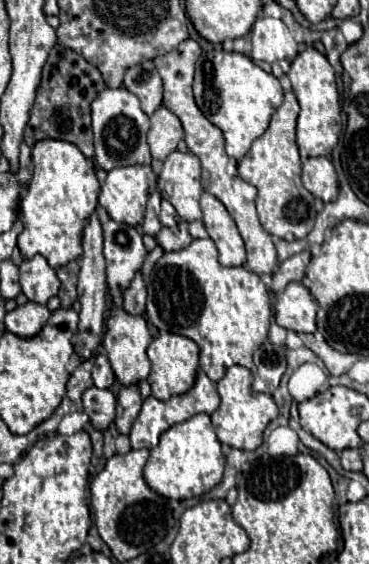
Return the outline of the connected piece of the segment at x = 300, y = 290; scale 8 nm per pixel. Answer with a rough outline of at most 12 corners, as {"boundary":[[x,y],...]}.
{"boundary":[[289,283],[275,321],[315,333],[317,301],[303,283]]}

